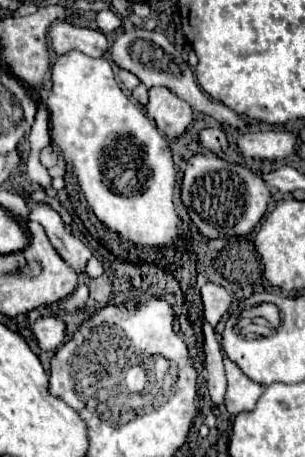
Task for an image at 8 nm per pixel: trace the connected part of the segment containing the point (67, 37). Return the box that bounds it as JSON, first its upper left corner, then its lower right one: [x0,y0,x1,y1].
[48,21,108,57]

